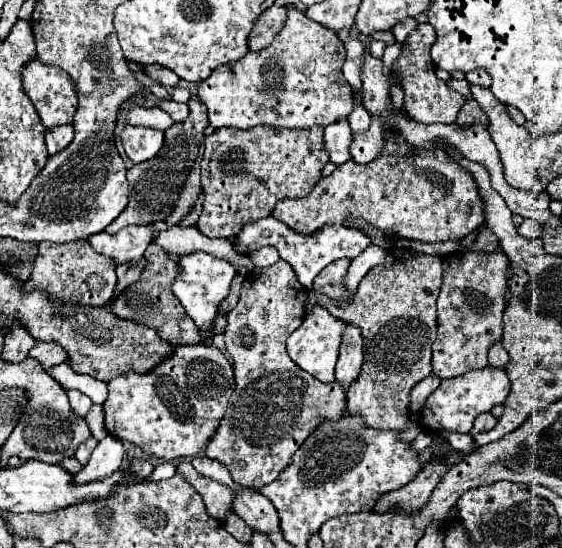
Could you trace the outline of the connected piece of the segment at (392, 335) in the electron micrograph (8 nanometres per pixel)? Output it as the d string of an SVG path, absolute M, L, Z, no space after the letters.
M390 249L386 263L370 269L364 279L360 281L356 299L346 309L338 309L330 305L324 299L326 309L346 321L356 325L362 331L364 337L364 369L354 383L354 387L348 387L348 415L362 417L366 427L372 427L376 431L386 429L400 429L408 423L408 393L410 389L430 375L430 357L432 357L432 343L436 339L436 297L440 293L442 283L442 261L434 255L422 255L406 249Z

